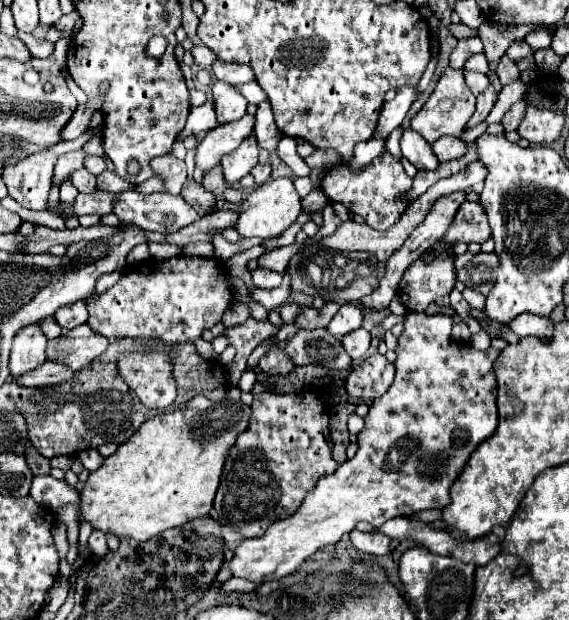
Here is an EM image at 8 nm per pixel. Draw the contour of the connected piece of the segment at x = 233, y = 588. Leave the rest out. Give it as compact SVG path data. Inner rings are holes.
M231 577L229 581L225 581L225 583L223 583L221 593L223 593L223 595L233 595L233 593L253 593L257 587L259 587L257 583L249 583L247 579Z

